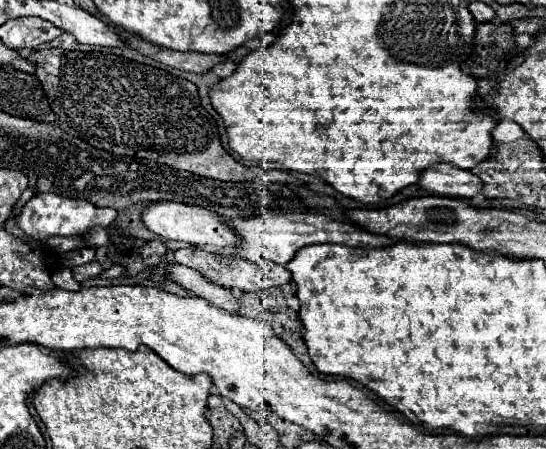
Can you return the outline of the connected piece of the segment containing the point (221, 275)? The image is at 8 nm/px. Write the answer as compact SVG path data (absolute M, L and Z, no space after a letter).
M196 247L178 249L178 251L176 251L176 261L178 261L180 265L186 265L186 267L190 267L190 269L200 271L206 279L210 279L212 283L216 283L216 285L220 285L220 287L226 287L226 289L262 291L262 289L278 287L278 285L290 281L290 273L288 273L288 269L282 267L282 265L268 263L266 267L260 267L260 265L252 265L252 263L248 263L248 261L232 261L230 265L226 265L226 263L220 263L220 261L218 261L218 255L208 253L208 251L202 251L202 249L196 249Z

